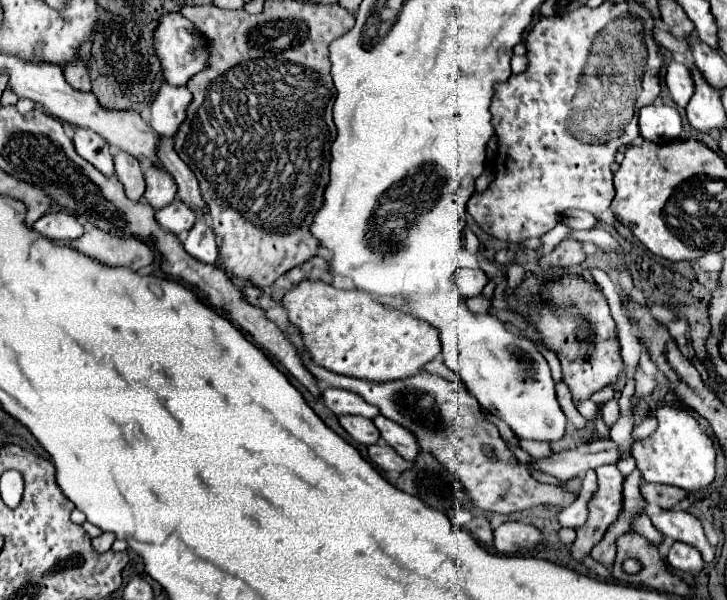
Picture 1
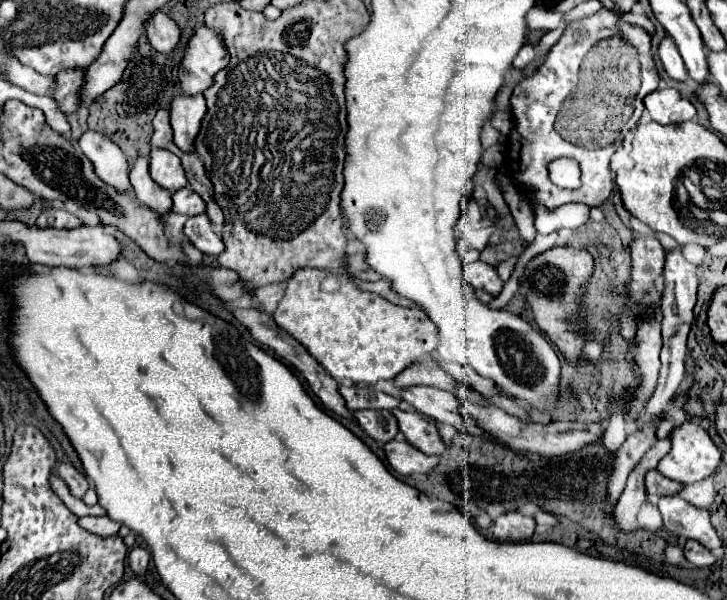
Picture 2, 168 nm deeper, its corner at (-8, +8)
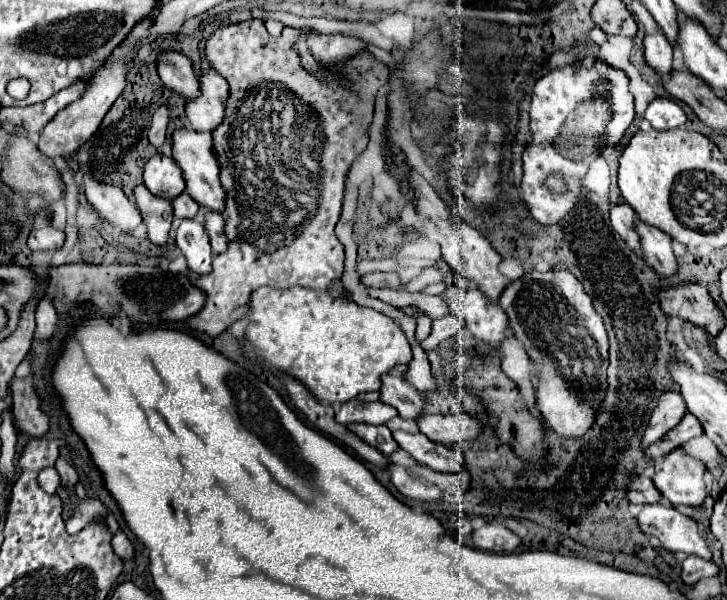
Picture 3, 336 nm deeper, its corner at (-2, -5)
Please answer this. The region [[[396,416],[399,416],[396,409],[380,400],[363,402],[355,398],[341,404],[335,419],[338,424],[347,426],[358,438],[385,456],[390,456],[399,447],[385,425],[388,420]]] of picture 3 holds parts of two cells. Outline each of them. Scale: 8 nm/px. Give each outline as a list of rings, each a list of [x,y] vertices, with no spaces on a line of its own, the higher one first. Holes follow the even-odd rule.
[[[355,398],[341,404],[339,412],[335,414],[335,419],[343,426],[352,423],[386,425],[388,420],[396,416],[399,416],[396,409],[380,400],[363,402]]]
[[[352,423],[347,425],[348,430],[356,434],[358,438],[370,444],[378,451],[384,453],[385,456],[390,456],[398,447],[389,428],[385,425],[372,425],[366,423]]]

